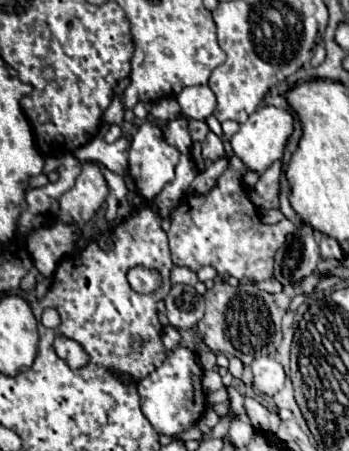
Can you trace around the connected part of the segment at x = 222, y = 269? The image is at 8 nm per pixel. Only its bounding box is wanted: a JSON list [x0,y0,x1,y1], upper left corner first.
[169,157,295,281]

